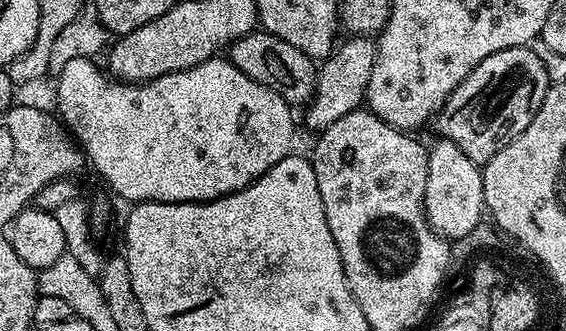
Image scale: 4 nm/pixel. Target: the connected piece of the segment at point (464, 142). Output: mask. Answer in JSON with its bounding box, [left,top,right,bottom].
[435,45,550,163]

